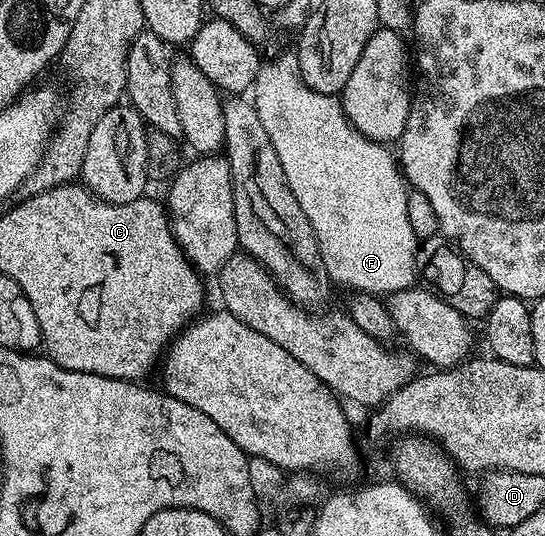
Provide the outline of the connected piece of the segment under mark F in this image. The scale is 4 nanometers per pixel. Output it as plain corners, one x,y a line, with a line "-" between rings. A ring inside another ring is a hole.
297,54
282,55
275,63
263,62
258,69
258,76
252,88
252,102
256,113
260,113
260,121
267,131
268,137
272,137
272,149
276,149
276,157
280,157
280,165
284,165
284,177
288,177
288,185
292,193
296,193
296,201
300,201
300,209
308,217
312,229
318,238
322,260
326,266
326,272
330,274
331,284
342,287
351,287
349,290
354,293
364,295
374,295
379,297
389,297
404,288
411,286
416,279
416,268
414,257
418,254
420,246
419,236
414,236
414,227
410,224
410,211
406,208
406,191
408,184
400,170
399,160
396,158
389,146
384,143
377,143
368,137
364,137
346,120
346,115
342,111
342,101
338,95
325,95
316,93
302,80
302,74
298,68

